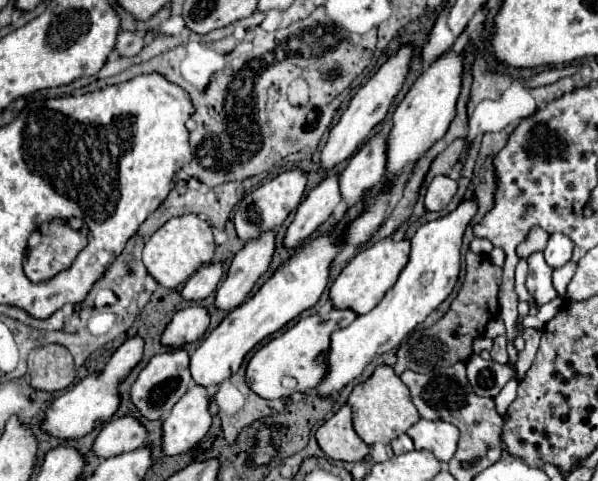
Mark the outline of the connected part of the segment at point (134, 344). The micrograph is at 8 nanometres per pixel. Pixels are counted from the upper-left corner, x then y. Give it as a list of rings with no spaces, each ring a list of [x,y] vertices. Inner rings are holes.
[[[139,336],[129,338],[111,356],[111,360],[107,362],[107,366],[105,366],[105,370],[101,374],[83,378],[79,384],[71,386],[69,390],[65,390],[61,396],[57,396],[53,400],[53,404],[45,412],[45,418],[41,422],[41,430],[47,432],[53,438],[59,438],[59,440],[75,440],[75,438],[81,438],[81,436],[89,434],[91,430],[99,428],[101,424],[109,422],[109,418],[119,408],[117,386],[131,372],[131,368],[141,360],[141,356],[143,356],[143,340]]]

